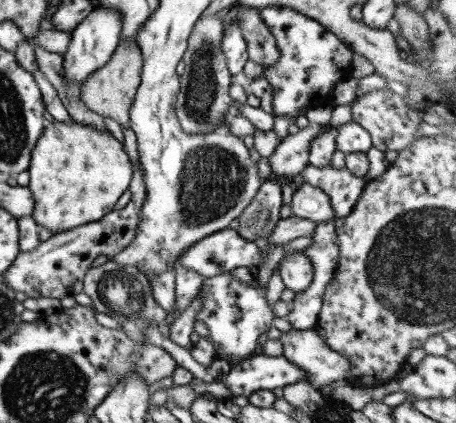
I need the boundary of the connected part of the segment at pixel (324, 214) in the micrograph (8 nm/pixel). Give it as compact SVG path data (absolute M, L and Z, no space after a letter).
M307 183L295 190L290 208L293 215L317 223L335 219L329 196L321 188L310 186Z

